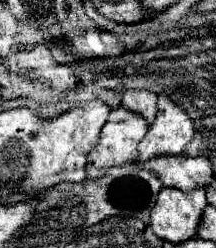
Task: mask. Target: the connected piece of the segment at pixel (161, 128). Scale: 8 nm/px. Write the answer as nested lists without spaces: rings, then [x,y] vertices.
[[[166,93],[158,95],[158,115],[148,127],[146,137],[138,143],[142,161],[156,155],[178,155],[194,137],[194,123],[188,113],[176,105]]]

